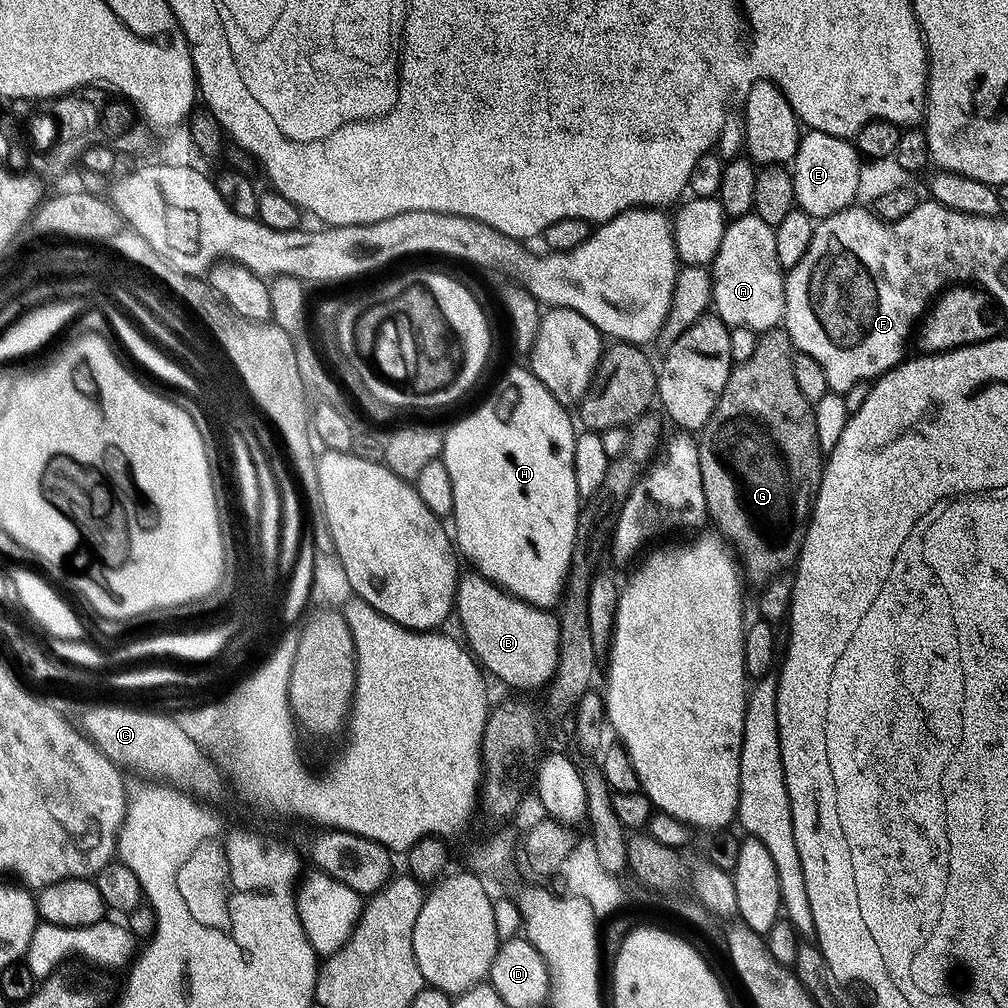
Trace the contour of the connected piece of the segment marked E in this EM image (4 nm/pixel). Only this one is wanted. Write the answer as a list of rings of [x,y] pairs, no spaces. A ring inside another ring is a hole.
[[[812,128],[805,131],[801,137],[795,158],[790,165],[792,181],[794,182],[795,205],[807,213],[814,220],[829,217],[851,207],[858,197],[858,178],[862,160],[855,145],[849,140],[840,139],[834,132],[820,128]]]

